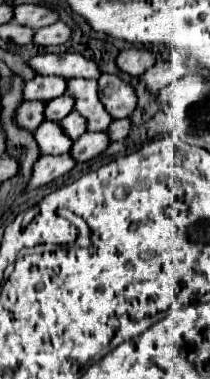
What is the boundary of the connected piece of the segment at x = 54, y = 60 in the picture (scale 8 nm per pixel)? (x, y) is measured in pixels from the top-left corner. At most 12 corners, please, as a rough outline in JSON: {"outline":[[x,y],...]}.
{"outline":[[41,54],[27,60],[37,74],[99,78],[81,54]]}

